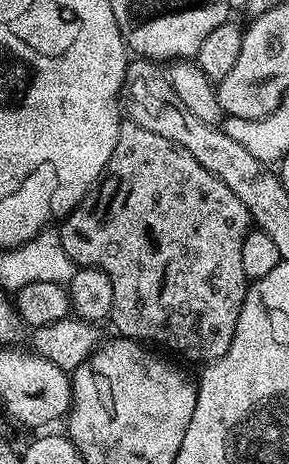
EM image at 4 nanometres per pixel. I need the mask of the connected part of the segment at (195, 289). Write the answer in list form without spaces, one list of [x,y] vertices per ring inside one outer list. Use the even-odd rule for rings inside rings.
[[[132,121],[122,122],[115,141],[115,149],[107,161],[105,174],[101,176],[92,199],[93,208],[82,205],[65,216],[60,224],[59,234],[63,241],[63,249],[67,249],[67,257],[71,257],[73,264],[78,268],[97,267],[103,273],[107,273],[107,277],[111,277],[113,290],[111,323],[117,326],[116,334],[126,339],[138,341],[150,339],[153,343],[162,343],[167,350],[174,351],[175,354],[182,355],[193,363],[201,363],[200,365],[214,363],[216,359],[223,357],[235,337],[235,325],[239,321],[239,313],[245,303],[247,290],[247,278],[244,275],[241,254],[245,235],[251,230],[251,220],[249,210],[243,205],[243,201],[239,201],[239,197],[235,197],[235,193],[231,193],[231,189],[227,189],[223,181],[219,181],[210,171],[203,169],[203,165],[199,165],[199,161],[195,161],[191,153],[167,141],[167,137],[159,137],[159,133],[151,133]]]

